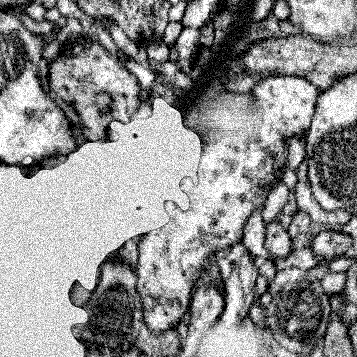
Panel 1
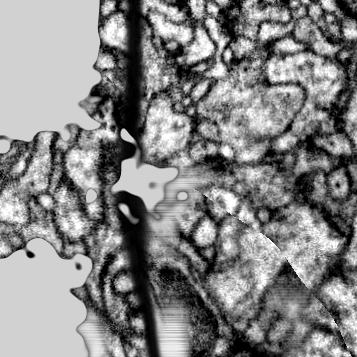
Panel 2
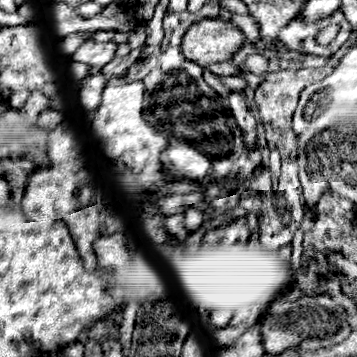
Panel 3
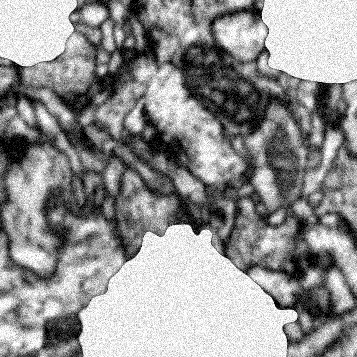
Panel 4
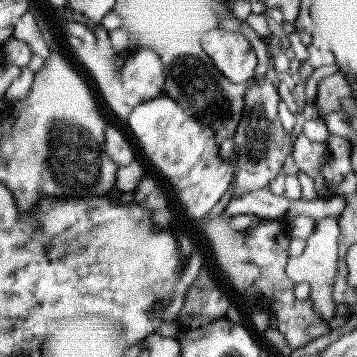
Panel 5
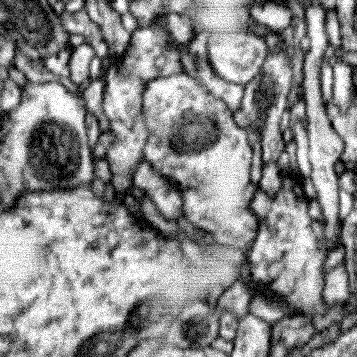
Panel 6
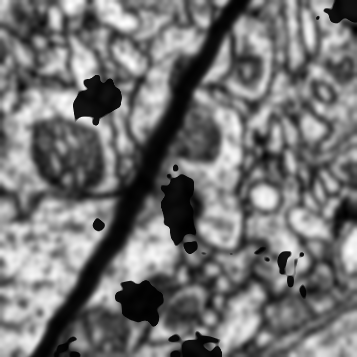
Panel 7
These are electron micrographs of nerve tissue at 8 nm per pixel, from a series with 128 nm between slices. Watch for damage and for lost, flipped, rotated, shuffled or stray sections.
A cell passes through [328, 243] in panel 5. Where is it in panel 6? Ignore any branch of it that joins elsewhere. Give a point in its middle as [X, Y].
[325, 145]

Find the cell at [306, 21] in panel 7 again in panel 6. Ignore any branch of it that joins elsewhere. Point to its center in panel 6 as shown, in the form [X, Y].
[343, 87]

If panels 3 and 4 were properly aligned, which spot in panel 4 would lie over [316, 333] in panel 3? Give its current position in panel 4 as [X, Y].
[319, 315]

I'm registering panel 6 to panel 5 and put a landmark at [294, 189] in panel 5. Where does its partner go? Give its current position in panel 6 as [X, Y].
[301, 177]

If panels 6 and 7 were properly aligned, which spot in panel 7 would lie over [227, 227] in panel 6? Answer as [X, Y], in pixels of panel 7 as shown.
[204, 221]

